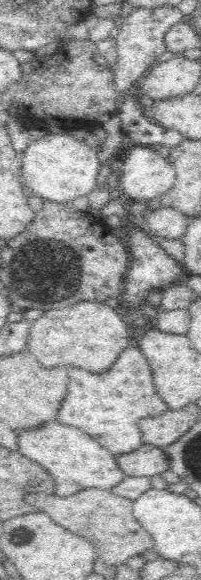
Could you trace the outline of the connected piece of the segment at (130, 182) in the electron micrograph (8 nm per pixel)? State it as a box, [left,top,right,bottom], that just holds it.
[117,145,176,204]

